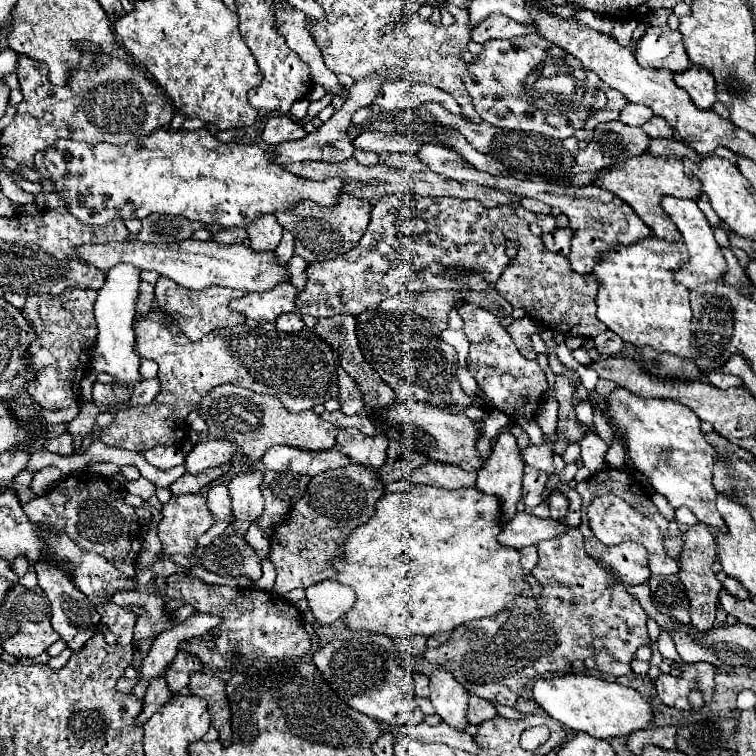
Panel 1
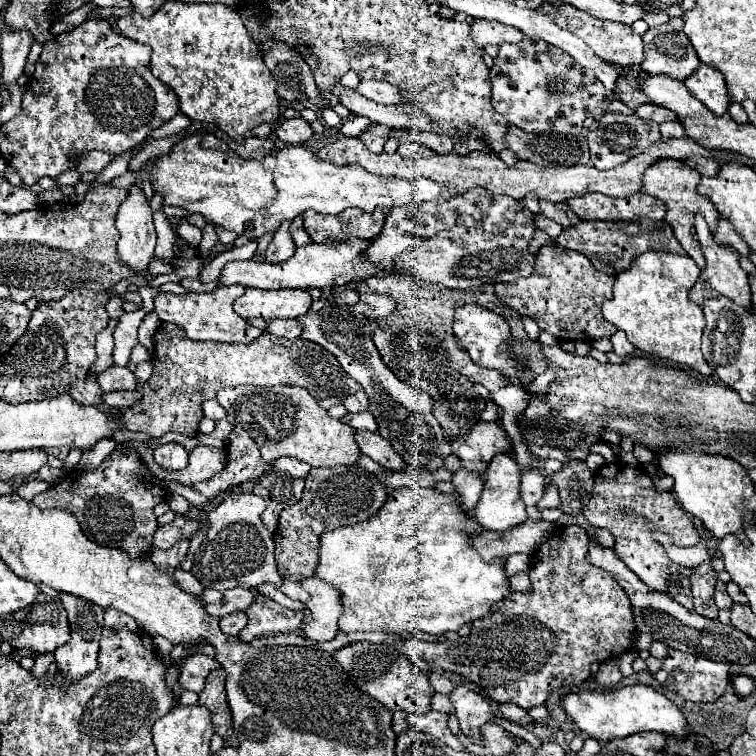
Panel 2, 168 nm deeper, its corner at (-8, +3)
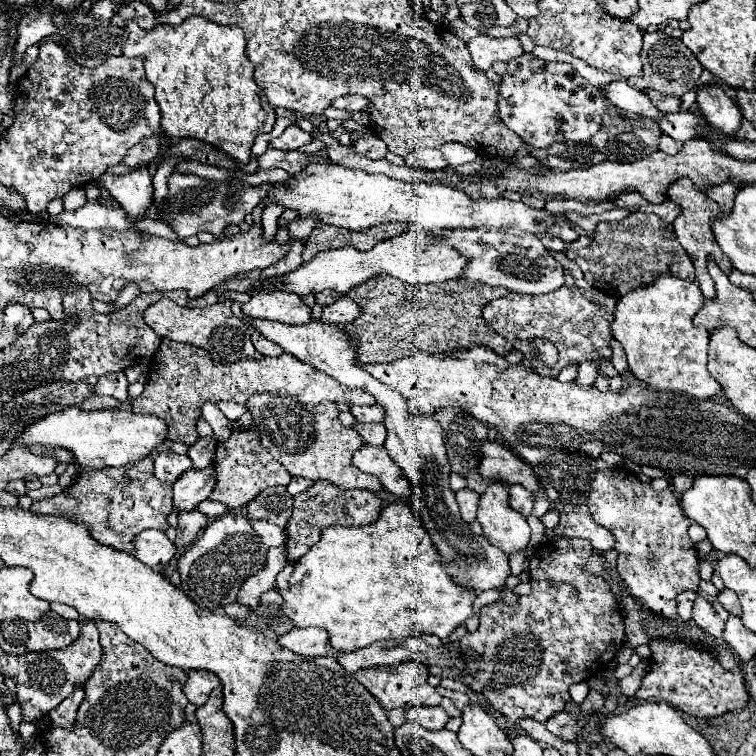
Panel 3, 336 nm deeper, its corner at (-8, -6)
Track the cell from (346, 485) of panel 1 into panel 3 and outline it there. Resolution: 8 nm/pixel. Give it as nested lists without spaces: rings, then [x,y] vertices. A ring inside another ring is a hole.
[[[316,481],[308,491],[294,495],[294,505],[292,505],[292,517],[286,525],[286,533],[288,533],[288,541],[286,541],[286,549],[288,549],[288,559],[294,563],[294,559],[300,559],[302,555],[308,553],[308,549],[318,541],[320,531],[324,527],[330,525],[368,525],[372,521],[378,519],[380,509],[382,509],[382,501],[364,489],[338,489],[332,483],[324,483],[324,481]]]

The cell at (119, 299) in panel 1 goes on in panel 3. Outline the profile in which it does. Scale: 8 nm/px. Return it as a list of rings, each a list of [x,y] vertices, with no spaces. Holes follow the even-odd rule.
[[[144,163],[136,165],[126,175],[104,174],[98,183],[124,207],[130,221],[146,217],[154,189],[152,175],[148,173],[148,167]]]

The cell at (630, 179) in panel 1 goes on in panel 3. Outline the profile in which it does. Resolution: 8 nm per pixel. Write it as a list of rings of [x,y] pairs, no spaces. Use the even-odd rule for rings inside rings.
[[[680,179],[680,183],[674,183],[674,185],[670,187],[670,191],[668,191],[668,197],[670,197],[672,201],[676,201],[678,205],[682,205],[682,213],[680,213],[680,215],[676,217],[676,221],[674,221],[674,231],[676,231],[678,241],[680,241],[682,247],[688,251],[688,255],[690,255],[694,267],[696,267],[696,281],[698,281],[698,285],[700,285],[700,289],[702,289],[702,295],[704,295],[706,299],[714,301],[714,299],[716,299],[716,289],[714,289],[714,281],[712,281],[712,277],[708,275],[708,269],[706,269],[708,259],[714,259],[714,261],[722,267],[722,271],[724,271],[726,275],[728,275],[730,269],[732,269],[730,259],[720,251],[720,245],[716,243],[716,239],[714,239],[714,235],[712,235],[712,227],[710,227],[710,221],[712,221],[712,219],[718,219],[718,217],[722,215],[722,211],[720,211],[720,207],[718,207],[716,203],[712,203],[712,199],[708,199],[706,193],[696,191],[686,179]]]

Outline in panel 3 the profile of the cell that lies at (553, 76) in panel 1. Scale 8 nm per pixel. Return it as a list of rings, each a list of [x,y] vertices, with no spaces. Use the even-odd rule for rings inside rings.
[[[524,53],[508,63],[508,71],[500,83],[498,109],[506,127],[512,129],[524,143],[532,147],[550,147],[560,141],[590,141],[590,137],[600,129],[606,99],[602,97],[600,89],[580,77],[570,63],[548,63],[532,53]]]

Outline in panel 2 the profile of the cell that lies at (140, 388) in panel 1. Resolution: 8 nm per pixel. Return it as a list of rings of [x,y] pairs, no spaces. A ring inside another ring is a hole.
[[[132,390],[132,392],[110,392],[110,394],[104,394],[102,398],[104,398],[104,402],[110,408],[126,410],[126,408],[132,408],[134,404],[138,404],[142,400],[142,392],[138,392],[138,390]]]

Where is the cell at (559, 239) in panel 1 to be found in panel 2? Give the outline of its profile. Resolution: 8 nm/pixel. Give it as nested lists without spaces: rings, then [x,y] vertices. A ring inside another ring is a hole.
[[[636,218],[636,222],[616,222],[616,220],[604,220],[604,222],[578,222],[574,226],[568,226],[562,230],[560,236],[556,236],[556,244],[568,250],[582,252],[586,258],[590,258],[600,270],[618,274],[630,262],[648,250],[664,250],[664,252],[680,252],[684,254],[682,246],[672,234],[672,228],[664,220],[648,220],[648,218]]]

